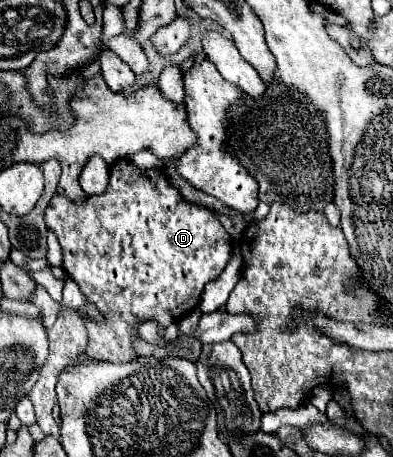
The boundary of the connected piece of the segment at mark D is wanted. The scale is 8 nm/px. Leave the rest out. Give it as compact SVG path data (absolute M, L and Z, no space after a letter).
M127 159L111 165L109 189L103 195L89 197L85 203L73 203L67 197L55 195L45 209L45 225L57 233L65 273L105 317L103 323L97 323L79 311L89 335L85 355L97 361L127 363L137 359L133 337L129 337L129 323L137 325L147 319L155 319L161 327L177 323L199 305L203 287L215 279L231 259L231 237L211 211L187 205L165 175L149 179L137 173L135 165Z

